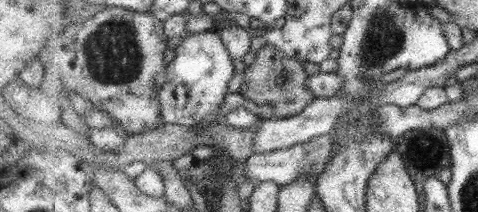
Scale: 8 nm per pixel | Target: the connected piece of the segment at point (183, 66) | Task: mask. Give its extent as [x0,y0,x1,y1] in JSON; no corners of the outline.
[161,31,234,125]

